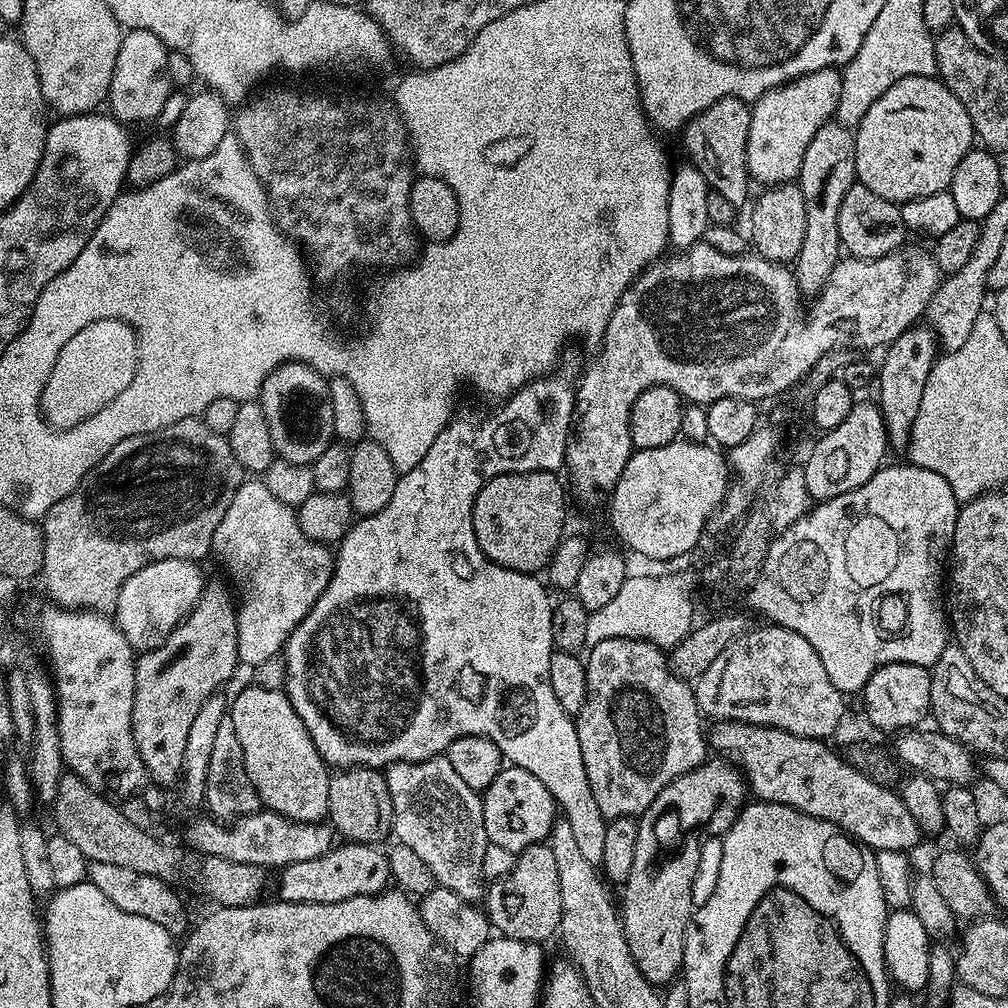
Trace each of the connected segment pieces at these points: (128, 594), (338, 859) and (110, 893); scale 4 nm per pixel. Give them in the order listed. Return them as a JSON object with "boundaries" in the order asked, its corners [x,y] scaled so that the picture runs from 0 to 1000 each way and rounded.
{"boundaries":[[[[152,556],[125,573],[117,589],[113,614],[125,637],[129,637],[136,648],[148,647],[162,639],[194,603],[204,578],[198,563],[188,556]]],[[[348,835],[334,836],[323,847],[308,851],[308,855],[292,855],[277,862],[276,869],[278,869],[277,892],[309,897],[326,897],[339,895],[343,891],[373,889],[390,876],[385,846],[380,840]]],[[[90,855],[87,858],[86,876],[97,879],[117,903],[125,903],[125,907],[137,907],[137,911],[149,911],[149,915],[157,915],[161,923],[165,923],[172,931],[179,931],[188,924],[187,905],[179,894],[174,880],[153,871],[149,867],[137,867],[137,863],[129,863],[125,859],[113,859],[110,855]]]]}

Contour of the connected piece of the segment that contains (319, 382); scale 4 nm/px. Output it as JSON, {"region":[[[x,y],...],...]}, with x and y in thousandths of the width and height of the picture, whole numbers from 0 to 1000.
{"region":[[[287,357],[276,363],[266,372],[264,379],[260,379],[256,399],[260,403],[260,411],[264,411],[268,438],[272,438],[277,455],[309,462],[318,452],[319,446],[331,439],[331,406],[327,403],[325,377],[307,361]]]}

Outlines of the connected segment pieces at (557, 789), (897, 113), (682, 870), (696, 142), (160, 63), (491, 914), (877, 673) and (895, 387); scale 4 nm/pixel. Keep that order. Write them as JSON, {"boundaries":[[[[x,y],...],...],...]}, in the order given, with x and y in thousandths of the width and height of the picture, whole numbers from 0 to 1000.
{"boundaries":[[[[452,416],[440,424],[431,435],[431,442],[423,446],[423,454],[411,466],[396,469],[391,491],[387,498],[375,510],[354,515],[338,534],[331,548],[329,572],[319,585],[315,597],[300,613],[300,617],[288,629],[280,644],[282,667],[286,672],[280,678],[281,686],[286,688],[286,695],[292,700],[296,712],[304,720],[315,748],[322,758],[334,763],[343,762],[376,762],[384,764],[388,758],[399,756],[415,756],[425,754],[428,750],[443,747],[451,734],[459,730],[481,730],[494,740],[505,759],[526,764],[542,784],[551,792],[555,805],[565,815],[565,823],[569,826],[572,838],[580,851],[592,859],[597,855],[597,846],[601,840],[601,819],[603,813],[593,804],[593,795],[589,792],[589,784],[585,784],[585,776],[581,772],[581,760],[577,756],[577,740],[573,740],[571,716],[558,700],[554,700],[554,692],[550,692],[550,685],[546,681],[546,653],[548,642],[548,604],[549,596],[544,596],[545,584],[532,576],[531,570],[522,567],[511,567],[505,563],[494,562],[484,556],[482,550],[474,542],[474,534],[470,534],[468,507],[472,497],[472,468],[468,468],[468,444],[464,444],[464,421],[455,421]]],[[[904,75],[903,77],[895,77],[891,81],[887,81],[887,85],[883,85],[883,89],[879,89],[879,93],[875,93],[875,97],[871,97],[871,101],[867,101],[867,105],[863,105],[863,109],[859,109],[855,121],[849,124],[847,128],[847,134],[849,136],[850,180],[858,183],[863,188],[867,188],[867,192],[890,200],[898,200],[897,198],[906,200],[915,197],[917,194],[941,189],[946,177],[946,169],[950,169],[950,161],[954,161],[957,153],[963,151],[966,146],[966,132],[964,122],[962,121],[962,113],[958,113],[958,105],[954,105],[951,97],[929,75]]],[[[703,752],[688,764],[669,772],[634,811],[629,859],[617,878],[617,912],[625,946],[648,978],[662,978],[676,967],[679,936],[687,915],[687,880],[694,865],[698,825],[717,827],[740,801],[738,767],[717,752]]],[[[721,95],[708,101],[708,105],[693,111],[677,128],[679,151],[683,154],[682,162],[693,169],[703,188],[716,192],[720,200],[731,204],[743,201],[744,176],[740,161],[740,141],[744,137],[745,116],[746,108],[743,100]]],[[[136,28],[124,31],[119,37],[117,62],[113,62],[113,77],[107,90],[106,102],[111,103],[110,114],[124,124],[154,120],[168,106],[167,90],[173,84],[167,77],[168,49],[149,30]]],[[[537,835],[519,841],[506,867],[483,878],[478,897],[485,918],[497,929],[533,935],[541,935],[547,929],[549,932],[555,926],[558,911],[558,878],[554,876],[554,858],[547,836]]],[[[883,657],[869,663],[855,684],[857,706],[861,709],[862,716],[877,726],[885,726],[884,728],[892,728],[916,719],[913,717],[916,716],[917,710],[919,714],[925,701],[924,676],[924,666],[907,657]]],[[[906,323],[901,325],[885,341],[876,346],[877,358],[871,361],[871,381],[873,377],[873,410],[879,419],[879,431],[886,445],[902,443],[907,415],[911,415],[911,403],[915,403],[915,391],[919,388],[919,375],[931,356],[931,338],[924,325]]]]}

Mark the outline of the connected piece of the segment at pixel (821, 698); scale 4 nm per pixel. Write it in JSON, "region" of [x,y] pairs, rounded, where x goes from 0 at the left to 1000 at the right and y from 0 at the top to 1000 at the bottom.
{"region":[[[758,621],[747,622],[738,631],[732,632],[700,661],[700,665],[688,676],[690,698],[699,711],[706,710],[710,714],[738,714],[742,718],[762,718],[765,722],[775,722],[789,730],[799,730],[809,734],[817,734],[829,726],[833,713],[837,710],[838,688],[823,677],[823,669],[819,669],[819,661],[815,653],[796,633],[796,629],[788,629],[783,623]]]}

